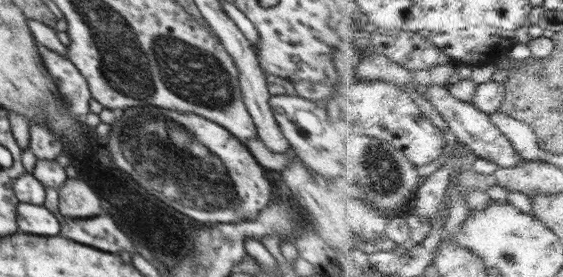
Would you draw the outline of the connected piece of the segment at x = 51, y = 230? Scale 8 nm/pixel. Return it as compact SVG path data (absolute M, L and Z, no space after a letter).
M19 202L16 213L18 232L30 232L40 236L56 236L60 232L60 222L44 206Z

